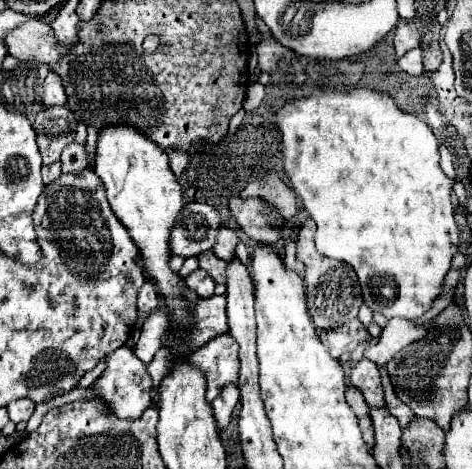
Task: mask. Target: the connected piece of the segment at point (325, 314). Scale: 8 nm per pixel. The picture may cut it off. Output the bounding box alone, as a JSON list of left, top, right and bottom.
[297,219,363,329]

